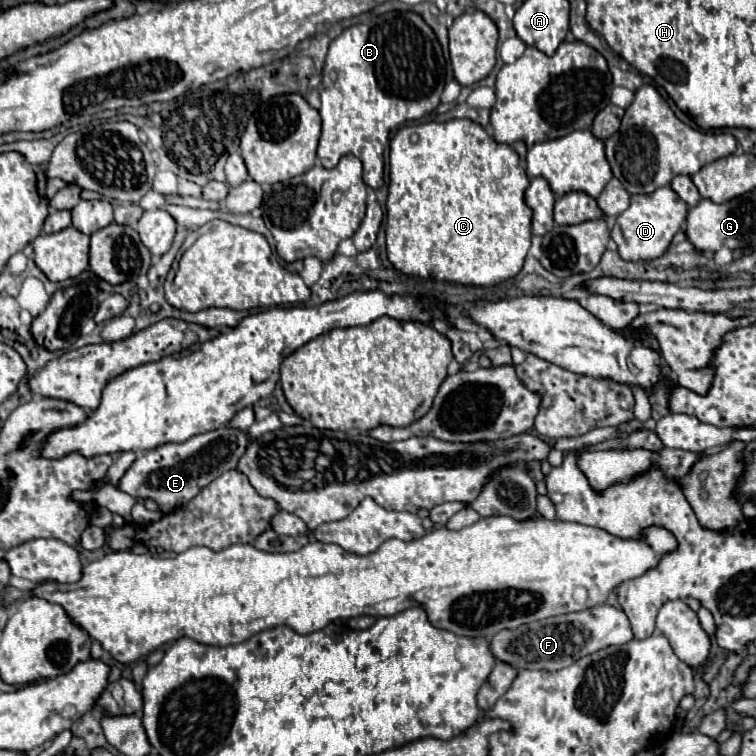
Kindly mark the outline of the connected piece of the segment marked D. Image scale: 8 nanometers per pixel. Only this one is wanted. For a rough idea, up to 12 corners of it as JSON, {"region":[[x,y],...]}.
{"region":[[671,187],[633,195],[617,217],[621,259],[669,249],[687,205]]}

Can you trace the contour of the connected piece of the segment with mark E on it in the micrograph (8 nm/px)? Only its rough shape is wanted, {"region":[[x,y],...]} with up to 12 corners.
{"region":[[231,427],[137,457],[119,481],[179,511],[235,469],[249,439]]}

